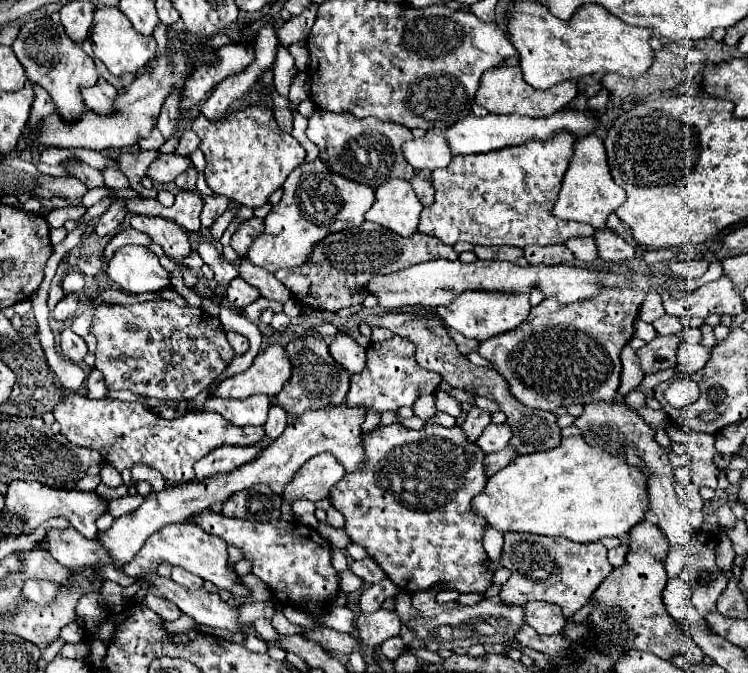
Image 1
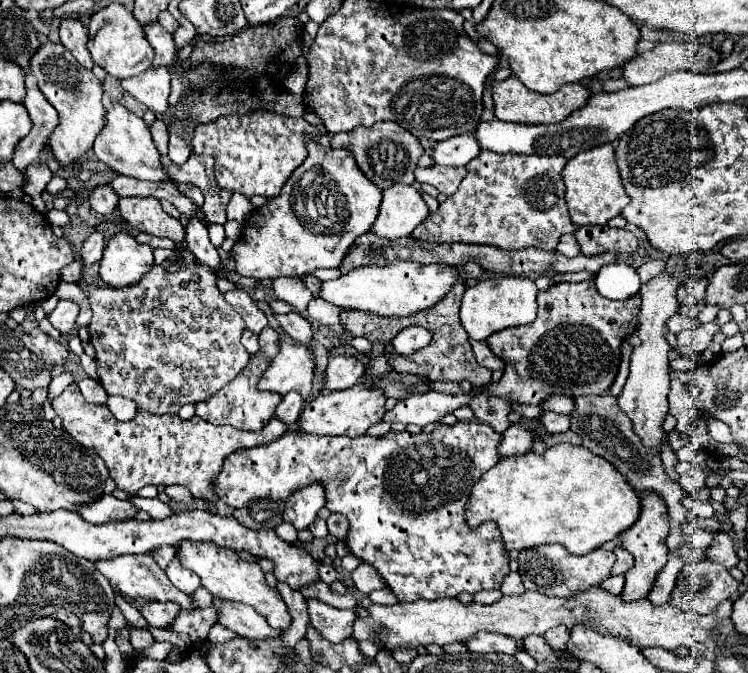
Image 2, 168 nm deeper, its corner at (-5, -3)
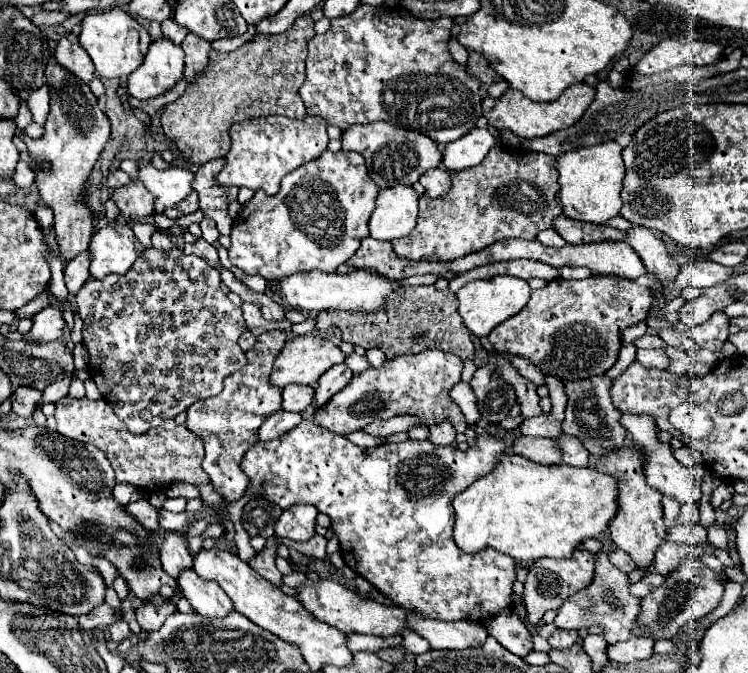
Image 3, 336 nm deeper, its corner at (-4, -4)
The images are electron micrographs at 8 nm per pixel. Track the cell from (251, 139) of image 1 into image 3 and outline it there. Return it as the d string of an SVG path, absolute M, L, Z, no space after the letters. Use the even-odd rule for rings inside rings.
M265 116L237 122L229 130L231 150L225 156L225 166L217 176L221 186L247 186L253 192L265 190L277 194L281 178L305 162L315 160L327 148L327 122L317 116L291 120L285 116Z

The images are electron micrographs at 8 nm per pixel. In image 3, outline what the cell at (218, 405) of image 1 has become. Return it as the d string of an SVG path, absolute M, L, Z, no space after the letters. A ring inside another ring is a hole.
M269 330L261 334L255 346L247 352L247 364L239 372L225 378L223 392L213 398L195 402L187 410L185 426L205 440L205 458L201 466L209 474L215 492L221 494L227 502L239 500L245 494L249 478L241 472L239 462L243 454L259 440L257 430L265 422L265 418L281 408L281 390L269 384L269 374L283 346L285 332Z

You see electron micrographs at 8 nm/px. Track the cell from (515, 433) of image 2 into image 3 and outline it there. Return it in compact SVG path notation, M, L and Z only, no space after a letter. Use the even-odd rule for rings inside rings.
M519 436L513 442L513 452L539 464L561 464L561 452L555 440L549 440L549 438Z

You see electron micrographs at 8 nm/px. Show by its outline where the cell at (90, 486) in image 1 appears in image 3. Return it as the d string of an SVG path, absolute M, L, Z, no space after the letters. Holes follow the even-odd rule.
M184 497L167 498L163 504L163 508L173 513L185 511L187 499Z

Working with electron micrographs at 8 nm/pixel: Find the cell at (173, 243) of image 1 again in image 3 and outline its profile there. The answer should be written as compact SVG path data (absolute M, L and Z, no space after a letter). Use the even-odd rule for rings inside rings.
M137 180L113 190L111 198L119 206L121 216L127 220L141 220L151 216L151 212L155 212L153 194L149 194L149 190Z

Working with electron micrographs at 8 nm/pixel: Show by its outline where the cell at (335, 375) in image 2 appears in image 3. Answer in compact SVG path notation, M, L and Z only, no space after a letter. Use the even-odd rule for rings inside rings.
M347 364L331 366L317 382L317 388L315 388L317 406L323 406L325 402L329 402L333 394L337 394L341 388L345 388L351 382L351 378L353 378L353 372L347 368Z

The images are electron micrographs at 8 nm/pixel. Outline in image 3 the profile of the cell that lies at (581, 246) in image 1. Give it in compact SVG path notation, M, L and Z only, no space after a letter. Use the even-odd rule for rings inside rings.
M543 230L543 232L537 236L537 240L539 240L541 244L545 244L545 246L551 246L551 248L561 248L561 246L567 244L555 230Z

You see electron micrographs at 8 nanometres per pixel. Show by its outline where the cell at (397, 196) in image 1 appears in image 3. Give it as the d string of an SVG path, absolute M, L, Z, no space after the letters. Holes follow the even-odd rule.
M397 184L379 190L377 208L369 220L369 230L375 240L395 240L407 236L415 228L419 194L413 186Z

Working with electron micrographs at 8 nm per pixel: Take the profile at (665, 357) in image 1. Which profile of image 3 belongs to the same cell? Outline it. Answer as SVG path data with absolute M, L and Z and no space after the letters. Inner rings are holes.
M715 312L707 322L687 330L687 336L701 348L707 350L721 350L723 342L729 336L729 318L725 312Z

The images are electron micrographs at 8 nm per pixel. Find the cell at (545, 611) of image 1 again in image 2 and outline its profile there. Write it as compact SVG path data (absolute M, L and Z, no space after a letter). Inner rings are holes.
M562 627L550 629L550 631L544 633L544 637L546 637L546 641L548 641L550 645L554 645L556 649L566 649L566 643L568 643L568 639L570 639L570 629L562 629Z

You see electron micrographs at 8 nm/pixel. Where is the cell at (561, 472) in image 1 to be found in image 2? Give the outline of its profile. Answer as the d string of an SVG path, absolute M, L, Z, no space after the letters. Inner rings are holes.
M570 443L554 445L544 453L530 451L526 455L500 459L500 463L486 471L484 477L480 477L480 481L472 487L466 503L466 523L476 529L486 521L494 521L508 551L524 551L538 545L560 543L574 555L586 555L604 541L612 541L614 537L622 535L638 519L638 513L640 497L626 483L626 479L602 457Z

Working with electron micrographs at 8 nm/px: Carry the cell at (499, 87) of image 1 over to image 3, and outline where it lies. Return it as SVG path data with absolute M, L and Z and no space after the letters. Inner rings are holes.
M583 82L569 86L553 102L533 102L533 100L527 100L519 90L509 88L485 116L489 120L489 126L497 130L511 130L515 136L521 136L521 138L535 138L535 136L543 136L543 134L575 124L583 116L583 112L589 108L593 98L595 98L595 88Z

